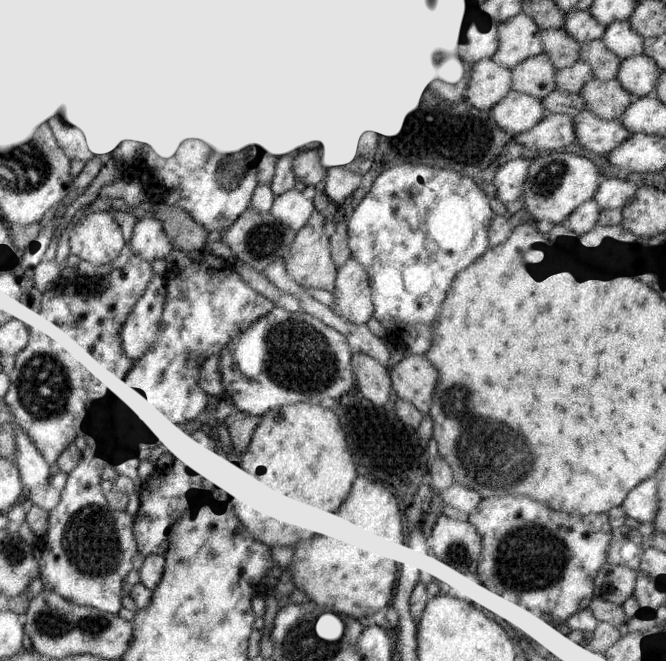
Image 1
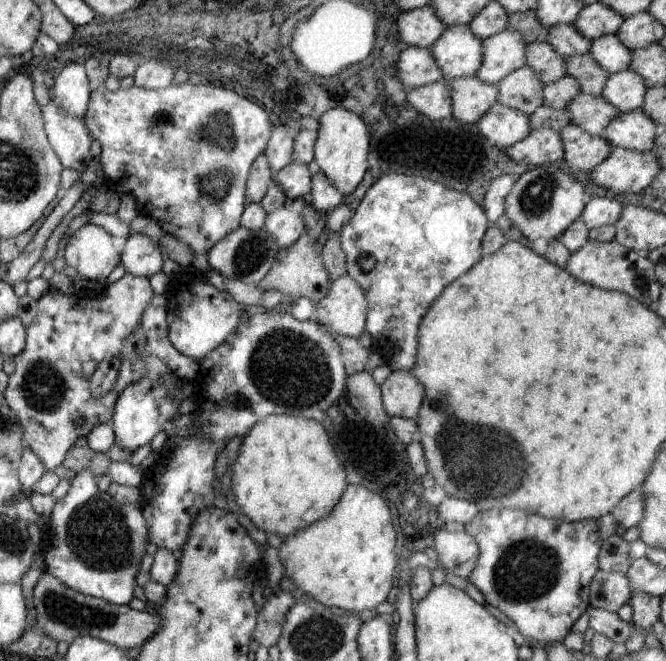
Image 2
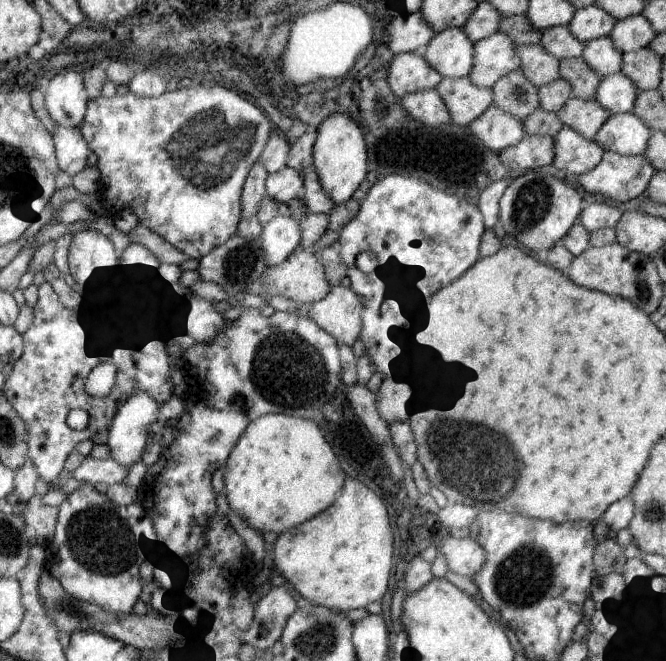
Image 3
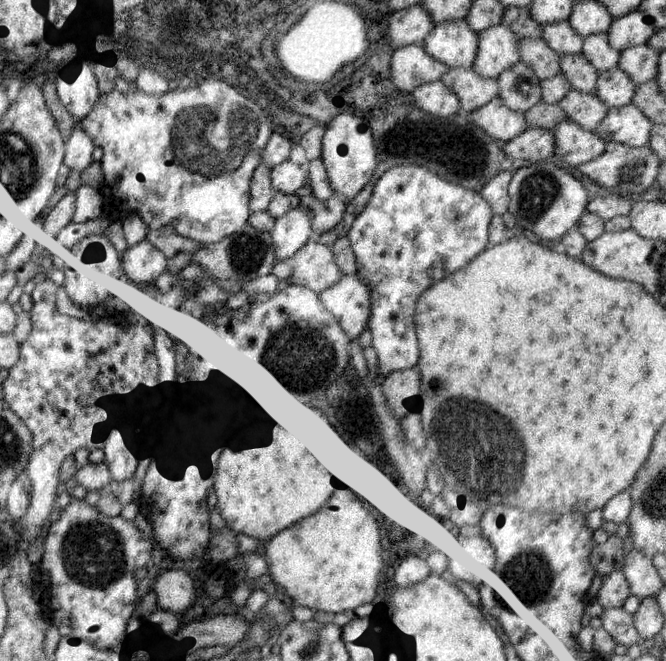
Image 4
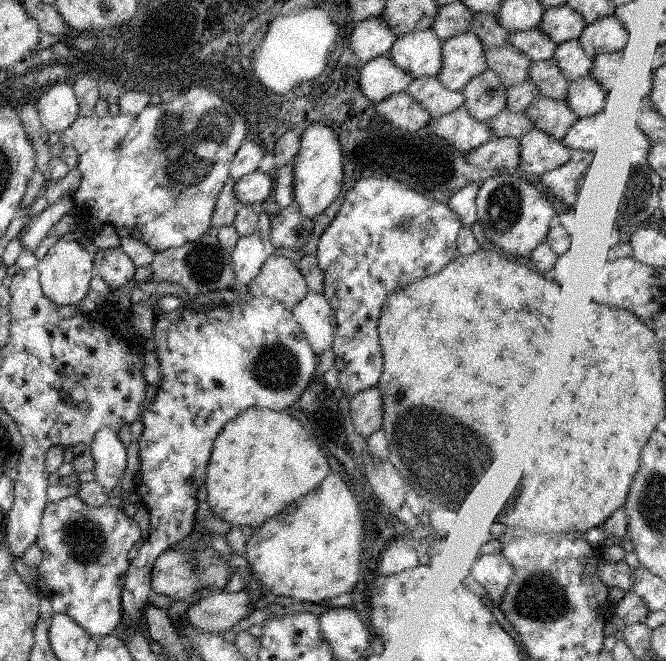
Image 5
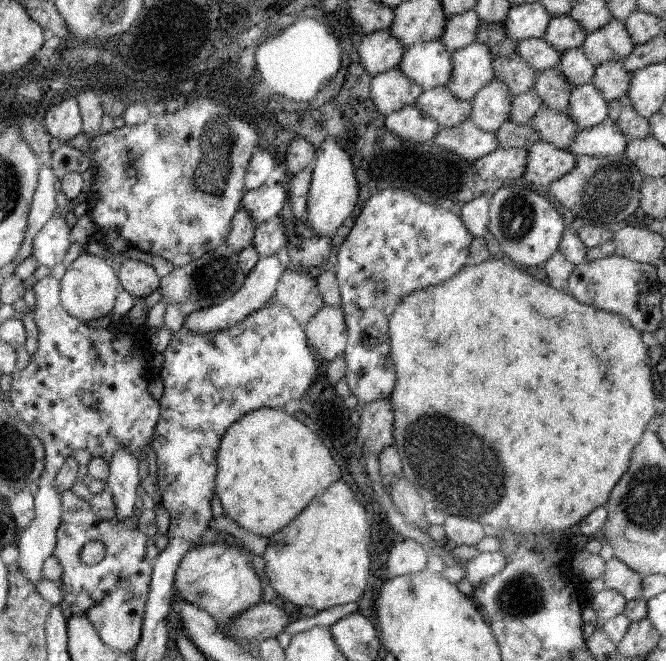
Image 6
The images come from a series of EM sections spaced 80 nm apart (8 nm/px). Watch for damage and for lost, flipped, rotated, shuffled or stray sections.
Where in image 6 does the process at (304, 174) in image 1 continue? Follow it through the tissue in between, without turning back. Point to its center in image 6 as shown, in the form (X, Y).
(264, 205)

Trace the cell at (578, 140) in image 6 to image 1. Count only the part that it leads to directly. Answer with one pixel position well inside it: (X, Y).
(648, 116)

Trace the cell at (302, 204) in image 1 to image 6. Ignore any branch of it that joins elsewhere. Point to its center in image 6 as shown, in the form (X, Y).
(258, 290)

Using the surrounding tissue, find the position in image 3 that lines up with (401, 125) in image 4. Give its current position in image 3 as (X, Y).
(390, 138)

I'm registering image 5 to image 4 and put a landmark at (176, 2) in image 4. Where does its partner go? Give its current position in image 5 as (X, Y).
(164, 8)

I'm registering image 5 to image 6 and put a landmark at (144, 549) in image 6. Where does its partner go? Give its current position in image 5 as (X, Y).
(125, 541)

